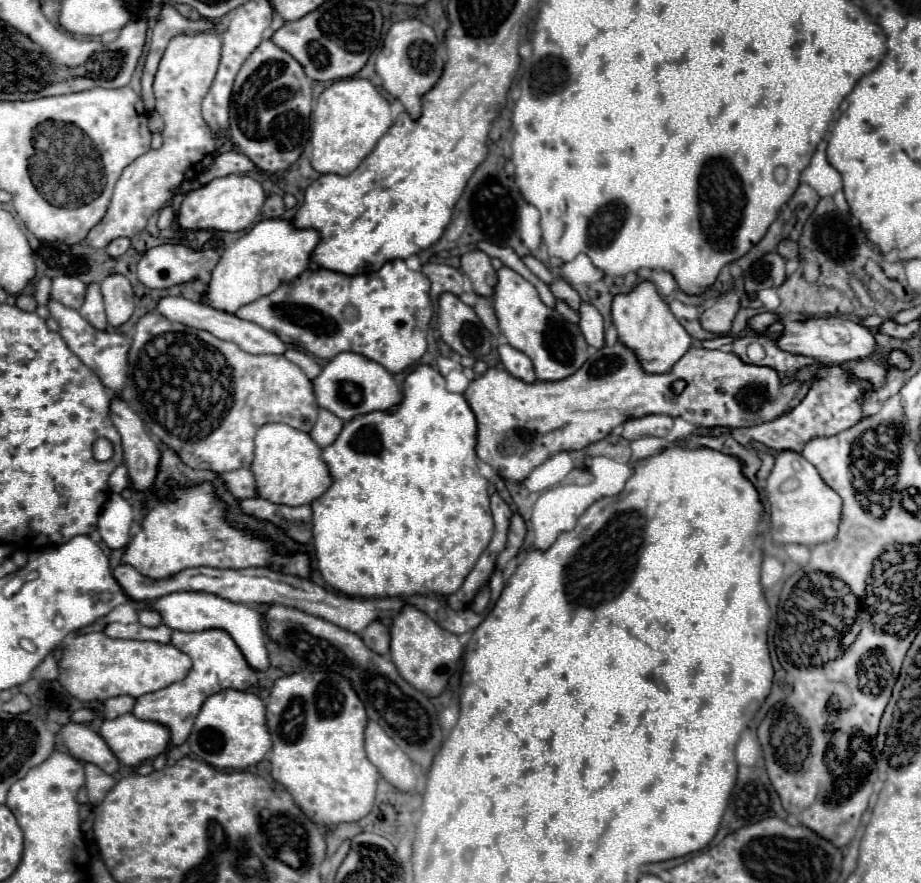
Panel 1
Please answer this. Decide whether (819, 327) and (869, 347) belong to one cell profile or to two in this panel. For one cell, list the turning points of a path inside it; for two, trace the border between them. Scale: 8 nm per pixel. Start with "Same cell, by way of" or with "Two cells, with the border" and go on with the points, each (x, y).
Same cell, by way of (816, 343), (842, 353)

